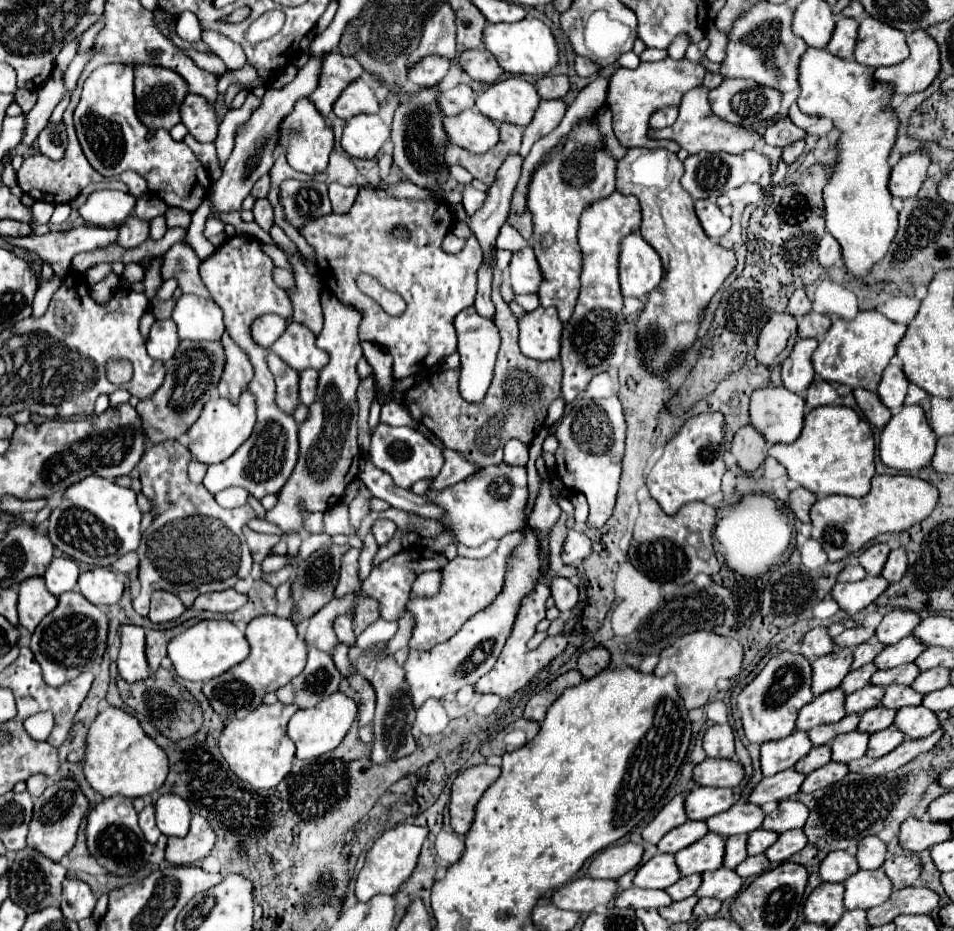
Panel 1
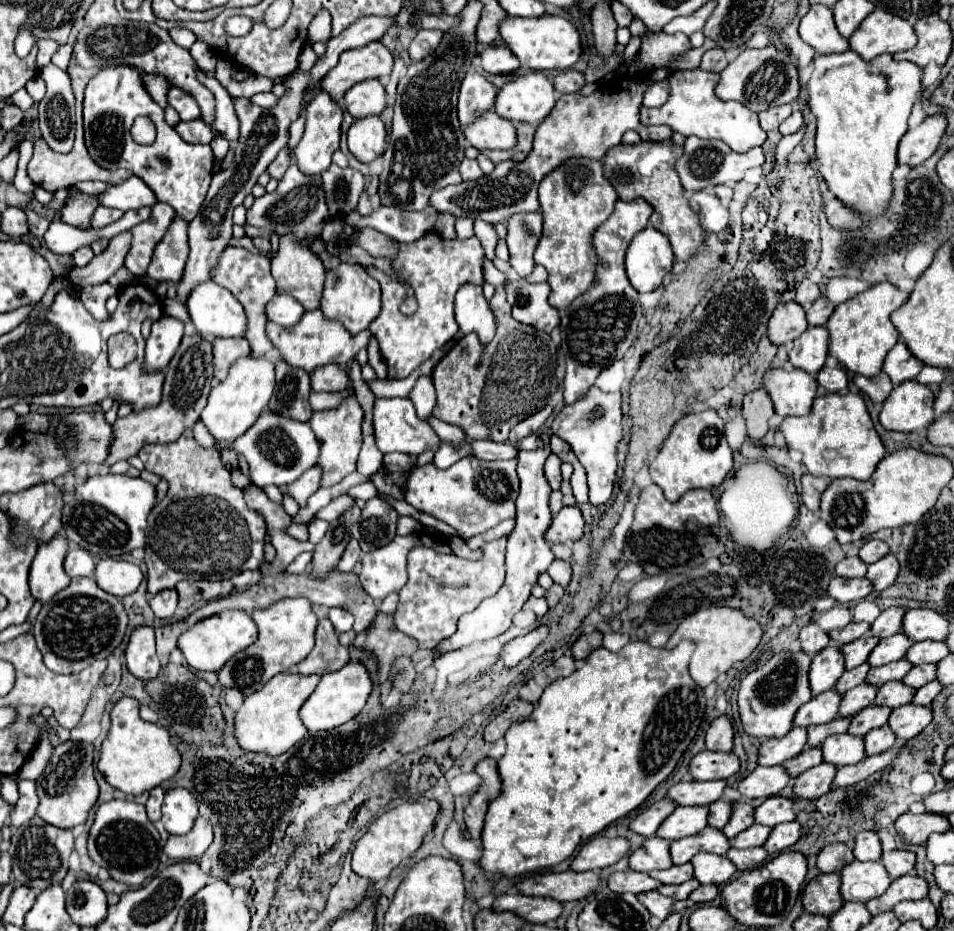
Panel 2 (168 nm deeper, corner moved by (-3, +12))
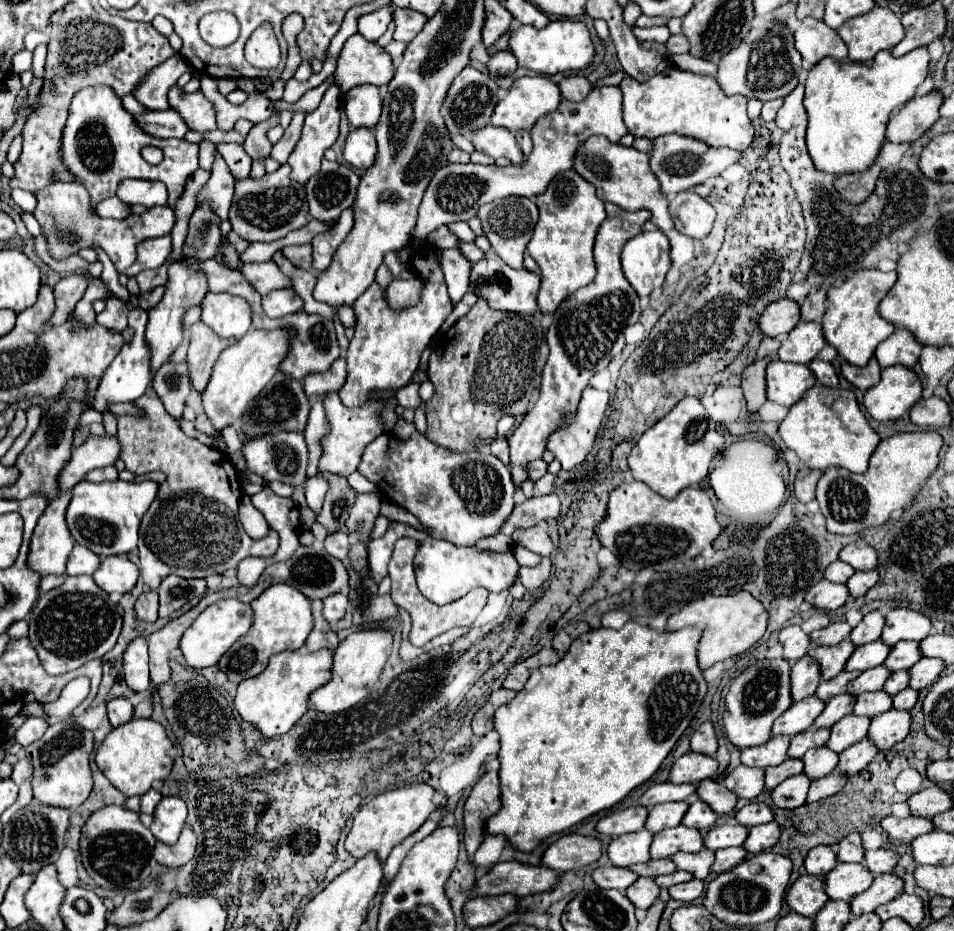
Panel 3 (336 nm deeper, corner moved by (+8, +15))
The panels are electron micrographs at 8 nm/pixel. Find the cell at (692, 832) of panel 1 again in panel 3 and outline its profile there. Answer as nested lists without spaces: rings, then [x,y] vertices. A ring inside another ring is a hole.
[[[667,802],[667,804],[657,804],[649,808],[649,818],[645,822],[645,828],[649,832],[661,832],[665,828],[679,826],[685,812],[689,808],[689,802]],[[659,826],[659,828],[655,828]]]

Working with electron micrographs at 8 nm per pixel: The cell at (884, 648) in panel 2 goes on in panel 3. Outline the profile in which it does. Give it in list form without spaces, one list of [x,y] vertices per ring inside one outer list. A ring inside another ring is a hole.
[[[875,640],[871,644],[865,644],[865,646],[859,646],[855,648],[855,652],[851,654],[851,658],[847,660],[845,664],[845,670],[857,670],[857,672],[863,672],[865,668],[875,668],[879,664],[883,664],[883,660],[887,658],[889,654],[889,648],[881,642],[881,640]]]

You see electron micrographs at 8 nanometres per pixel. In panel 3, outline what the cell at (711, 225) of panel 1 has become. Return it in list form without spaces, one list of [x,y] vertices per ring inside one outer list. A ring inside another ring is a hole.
[[[679,192],[679,196],[669,202],[669,212],[683,224],[675,228],[697,240],[707,238],[715,222],[715,208],[695,192]]]

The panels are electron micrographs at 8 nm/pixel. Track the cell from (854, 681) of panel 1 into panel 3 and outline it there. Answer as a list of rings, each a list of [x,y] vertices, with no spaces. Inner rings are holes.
[[[841,672],[839,676],[835,676],[835,680],[827,680],[827,682],[823,680],[823,682],[819,684],[815,696],[817,696],[819,700],[823,700],[823,702],[829,702],[833,696],[841,694],[843,688],[847,686],[847,682],[855,680],[855,676],[859,676],[859,672]]]

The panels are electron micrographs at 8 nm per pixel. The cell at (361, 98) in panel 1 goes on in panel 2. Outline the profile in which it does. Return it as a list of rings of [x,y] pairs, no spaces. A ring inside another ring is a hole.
[[[366,79],[348,89],[344,95],[344,105],[354,119],[380,115],[386,105],[386,91],[378,79]]]

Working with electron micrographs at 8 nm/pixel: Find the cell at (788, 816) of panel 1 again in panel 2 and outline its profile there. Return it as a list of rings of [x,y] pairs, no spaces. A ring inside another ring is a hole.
[[[782,795],[768,797],[760,807],[756,807],[754,819],[756,819],[756,823],[768,825],[768,827],[776,827],[776,825],[780,825],[780,823],[794,821],[794,819],[796,819],[794,799],[782,797]]]

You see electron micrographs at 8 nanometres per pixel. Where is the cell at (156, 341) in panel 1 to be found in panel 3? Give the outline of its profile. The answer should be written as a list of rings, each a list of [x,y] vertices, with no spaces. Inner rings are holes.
[[[135,308],[129,312],[129,326],[135,330],[135,336],[129,344],[123,344],[119,354],[115,356],[115,360],[111,362],[111,366],[107,368],[107,372],[101,378],[101,384],[95,392],[93,404],[91,408],[97,412],[109,412],[109,406],[115,402],[131,402],[137,396],[141,396],[145,392],[145,388],[151,382],[151,372],[147,372],[147,348],[143,348],[143,332],[145,332],[145,324],[147,324],[147,312],[143,308]]]

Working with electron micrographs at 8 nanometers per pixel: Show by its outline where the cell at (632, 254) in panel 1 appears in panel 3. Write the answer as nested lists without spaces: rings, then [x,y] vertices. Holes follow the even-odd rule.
[[[661,230],[641,232],[623,246],[623,272],[639,296],[649,296],[655,288],[663,286],[671,268],[671,256],[667,252],[667,236]]]

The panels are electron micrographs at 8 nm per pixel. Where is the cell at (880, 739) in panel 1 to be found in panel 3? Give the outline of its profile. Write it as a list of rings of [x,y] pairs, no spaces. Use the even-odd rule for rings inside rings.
[[[863,740],[863,742],[847,748],[847,752],[839,754],[837,770],[847,778],[855,776],[867,768],[867,764],[873,760],[875,754],[877,754],[875,748],[871,748],[871,744],[867,744],[867,740]]]

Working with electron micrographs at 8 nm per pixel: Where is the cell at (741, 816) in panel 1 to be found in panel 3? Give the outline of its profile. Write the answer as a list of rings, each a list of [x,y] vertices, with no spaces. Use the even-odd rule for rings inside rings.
[[[699,798],[691,800],[691,806],[681,820],[683,826],[695,828],[695,830],[709,830],[711,826],[715,826],[715,822],[717,822],[717,814]]]

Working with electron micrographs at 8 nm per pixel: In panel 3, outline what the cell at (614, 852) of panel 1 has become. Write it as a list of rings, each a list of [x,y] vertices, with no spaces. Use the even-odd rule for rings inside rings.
[[[563,834],[557,842],[553,842],[541,862],[555,870],[555,872],[567,872],[585,868],[593,862],[597,862],[601,856],[601,842],[593,836],[579,836],[579,834]]]

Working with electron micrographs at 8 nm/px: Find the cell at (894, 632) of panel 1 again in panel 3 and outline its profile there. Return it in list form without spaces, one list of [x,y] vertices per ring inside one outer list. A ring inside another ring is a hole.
[[[869,612],[865,614],[865,618],[853,628],[851,632],[851,642],[855,646],[863,646],[863,644],[869,644],[869,642],[875,642],[879,636],[881,636],[881,630],[885,626],[885,620],[883,620],[883,614],[881,612]]]

